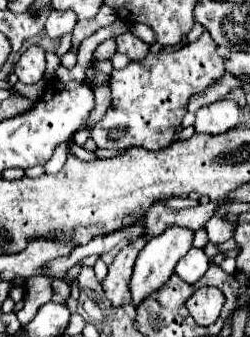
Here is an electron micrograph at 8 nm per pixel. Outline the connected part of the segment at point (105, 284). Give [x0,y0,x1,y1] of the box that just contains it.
[102,238,148,308]

